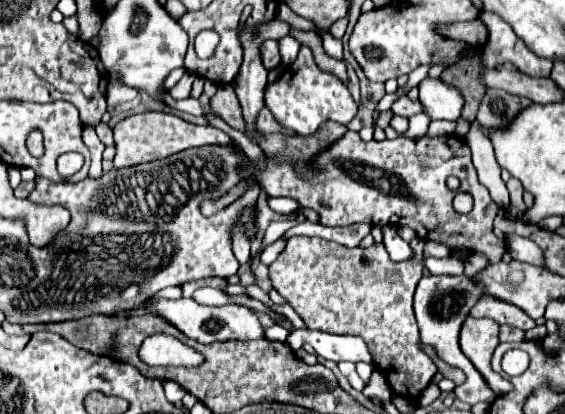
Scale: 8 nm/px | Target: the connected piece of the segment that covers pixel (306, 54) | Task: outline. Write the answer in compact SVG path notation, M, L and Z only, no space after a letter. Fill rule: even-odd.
M304 45L300 48L297 61L283 73L283 77L277 83L267 85L265 103L281 125L299 135L313 135L319 125L329 119L345 125L357 113L357 103L353 101L347 85L343 85L343 81L339 81L335 75L321 71L315 65L312 51Z

